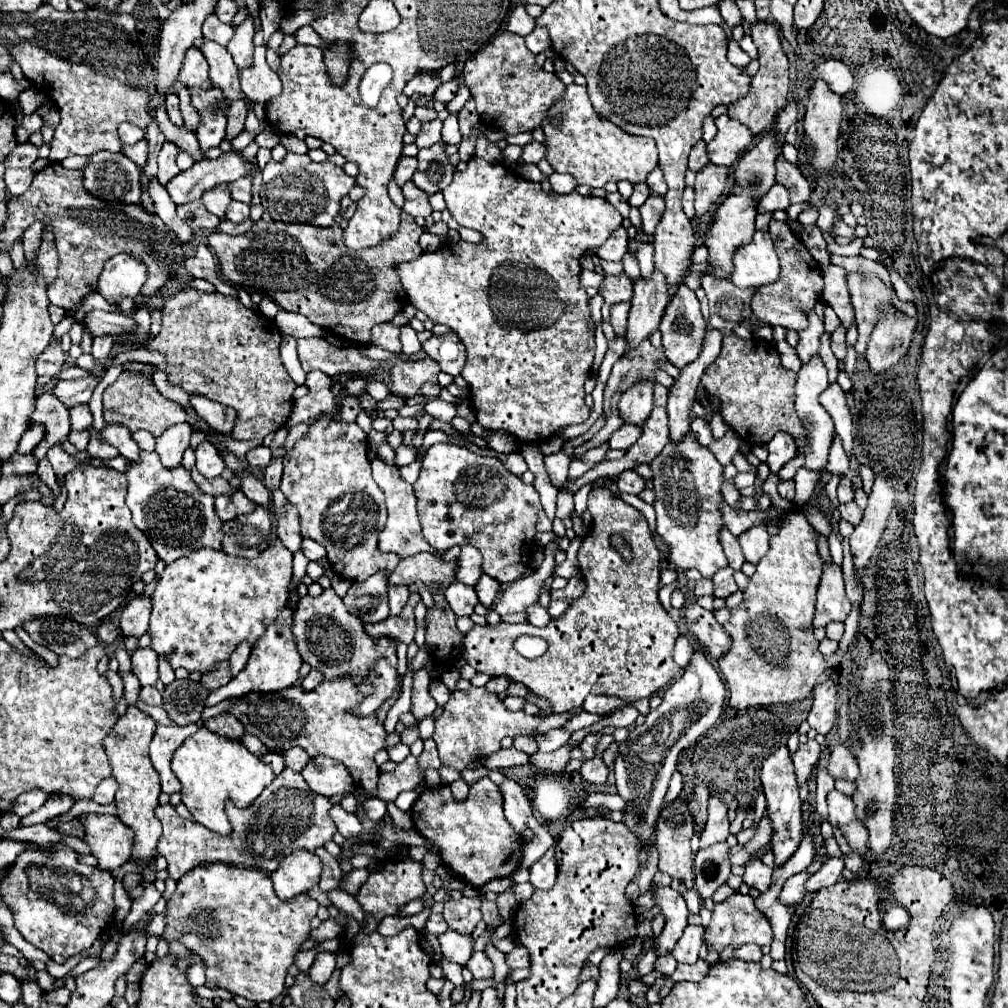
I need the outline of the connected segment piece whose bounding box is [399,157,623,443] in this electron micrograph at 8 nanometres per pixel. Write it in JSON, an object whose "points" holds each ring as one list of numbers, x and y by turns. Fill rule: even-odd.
{"points":[[473,157,467,163,465,171,455,171,453,183,443,189,443,195,445,195,447,211,453,215,453,219,463,227,473,227,475,231,479,231,483,235,483,241,477,243,477,245,459,241,459,243,453,243,453,245,445,245,439,251,423,253,419,259,415,259,411,263,401,263,399,265,399,277,401,277,401,283,407,291,407,295,409,295,409,301,419,311,423,311,433,323,443,323,451,331,455,331,459,335,459,339,463,341,463,345,467,347,467,365,465,365,461,375,469,383,471,403,473,403,473,409,475,409,477,423,481,423,483,427,493,429,493,431,505,431,505,433,513,435,515,439,519,439,523,443,539,443,543,439,553,437,559,429,563,429,567,425,587,421,589,419,589,407,585,405,583,383,589,377,591,365,593,365,595,325,593,325,591,311,589,311,589,297,585,293,585,287,579,283,579,273,581,273,579,257,585,251,603,245,603,241,611,235,611,231,615,231,621,225,623,217,615,211,615,207,611,207,611,203,607,199,585,197,585,195,579,195,577,191,571,191,567,195,559,195,555,191,545,193,539,183,521,179,513,171,509,171,507,167,503,167,499,163,487,163,479,157]]}

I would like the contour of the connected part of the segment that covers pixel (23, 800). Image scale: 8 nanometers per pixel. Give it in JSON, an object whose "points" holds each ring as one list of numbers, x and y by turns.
{"points":[[29,791,29,793,23,793,23,795,19,795,15,799,15,803,11,805,9,813,25,817,25,815,37,811,45,801,47,801,47,795,43,795,43,791]]}

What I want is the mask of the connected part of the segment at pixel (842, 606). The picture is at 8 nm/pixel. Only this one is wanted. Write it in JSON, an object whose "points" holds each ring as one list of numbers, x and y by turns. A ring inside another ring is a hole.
{"points":[[835,563,823,565,823,577,817,591,813,627,825,627,831,621,845,621,849,611,851,611,851,603,845,595,841,569]]}

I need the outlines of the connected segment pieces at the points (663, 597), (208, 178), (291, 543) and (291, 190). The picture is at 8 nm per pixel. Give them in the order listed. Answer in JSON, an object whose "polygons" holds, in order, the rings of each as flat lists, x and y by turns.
{"polygons":[[[676,580,672,584,662,587,659,590,659,593,658,593,659,601,666,611,669,611,671,609,671,602,670,602,671,594,677,586,679,586,678,580]],[[235,151,223,153,219,159,203,159,195,163,189,171,175,175,167,185,167,193,175,205,183,205,189,201,201,199,203,191,219,183,231,183,243,175,255,175,255,163,243,163,241,155]],[[285,501,283,515,281,515,281,519,277,521,277,535,279,535,279,539,283,541,283,545,285,545,291,553,295,553,295,551,301,549,299,543,301,543,303,537,299,535,299,513,297,513,295,505,289,503,289,501]],[[287,153,283,161,271,161,263,169,263,185,269,189,269,193,273,193,275,199,275,203,261,203,273,221,329,227,339,213,341,199,355,187,355,179,345,175,341,167,329,161,315,163,309,159,309,155]]]}

